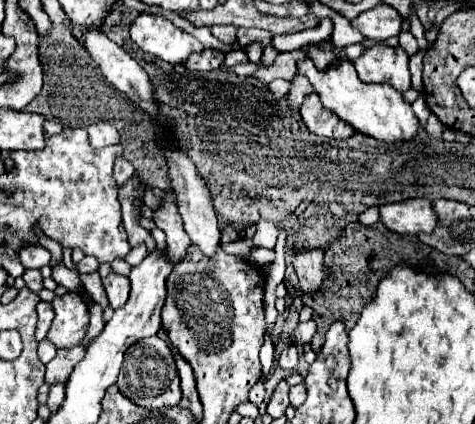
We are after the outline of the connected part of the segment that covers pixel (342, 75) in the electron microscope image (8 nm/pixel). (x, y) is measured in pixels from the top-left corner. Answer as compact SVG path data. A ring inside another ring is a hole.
M305 56L303 60L297 62L297 74L307 76L315 92L319 94L321 104L327 110L335 112L341 120L351 124L357 132L363 132L385 142L411 140L417 134L419 120L415 120L411 104L407 104L403 96L387 84L363 84L349 60L339 60L339 64L331 62L325 70L317 70L313 60Z

